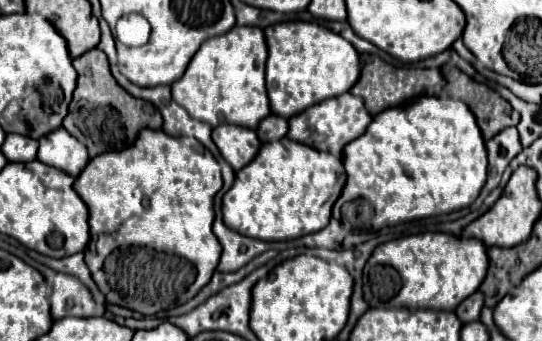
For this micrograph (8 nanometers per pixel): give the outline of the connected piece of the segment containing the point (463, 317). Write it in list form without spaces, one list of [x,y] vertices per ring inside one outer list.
[[[476,291],[456,307],[456,315],[466,325],[466,323],[472,323],[472,321],[478,321],[480,309],[482,309],[482,295]]]

